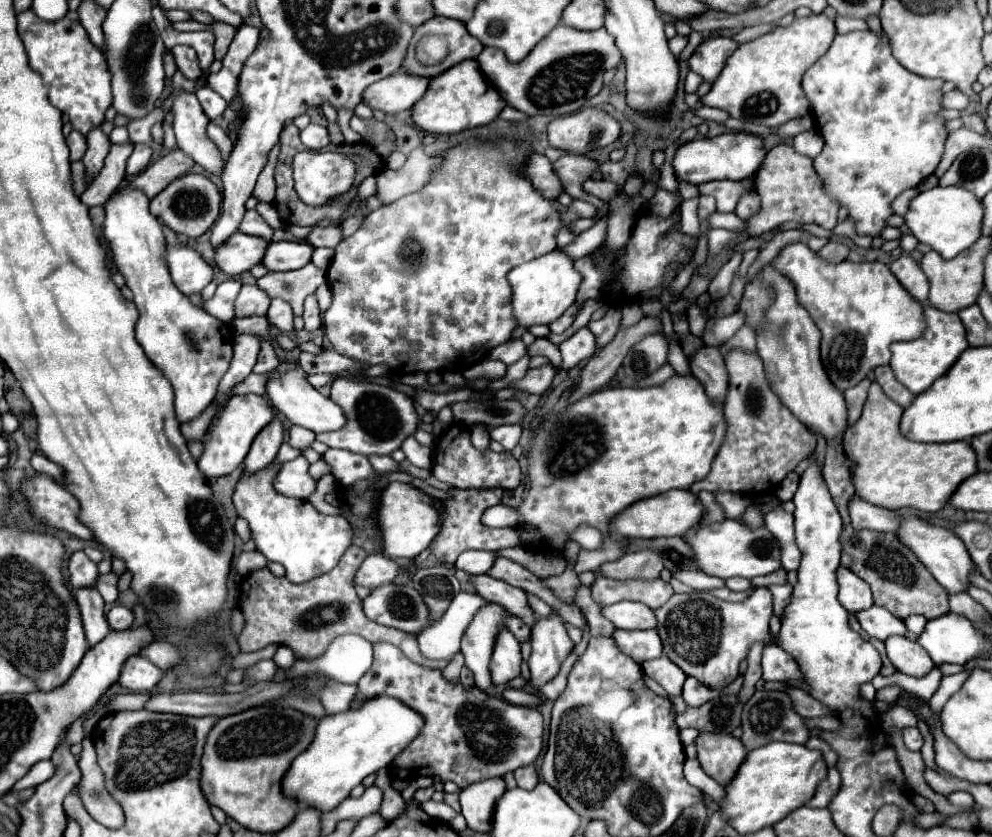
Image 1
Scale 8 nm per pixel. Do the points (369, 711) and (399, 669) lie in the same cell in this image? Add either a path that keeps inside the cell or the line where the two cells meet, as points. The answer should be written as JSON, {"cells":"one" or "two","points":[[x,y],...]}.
{"cells":"two","points":[[351,708],[359,708],[364,702],[376,696],[386,695],[401,700],[404,704],[411,706],[418,712]]}

